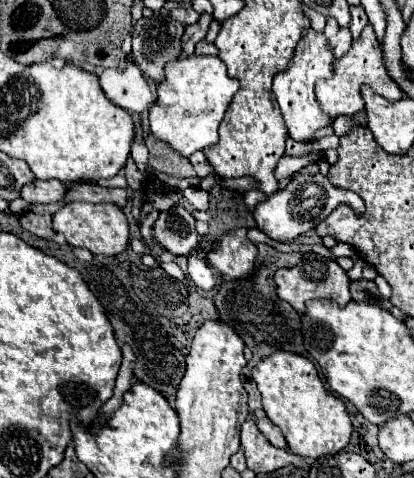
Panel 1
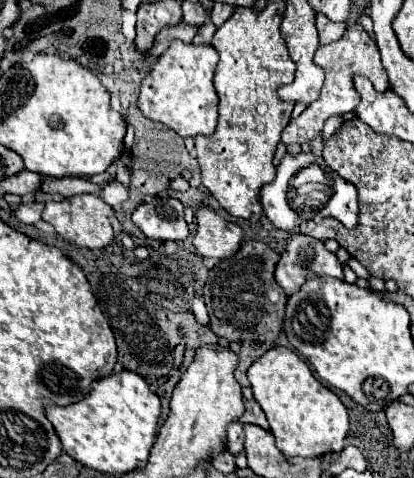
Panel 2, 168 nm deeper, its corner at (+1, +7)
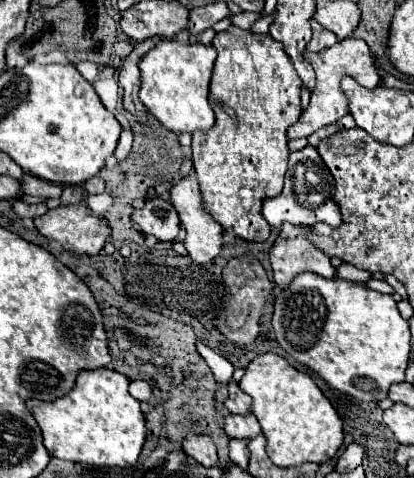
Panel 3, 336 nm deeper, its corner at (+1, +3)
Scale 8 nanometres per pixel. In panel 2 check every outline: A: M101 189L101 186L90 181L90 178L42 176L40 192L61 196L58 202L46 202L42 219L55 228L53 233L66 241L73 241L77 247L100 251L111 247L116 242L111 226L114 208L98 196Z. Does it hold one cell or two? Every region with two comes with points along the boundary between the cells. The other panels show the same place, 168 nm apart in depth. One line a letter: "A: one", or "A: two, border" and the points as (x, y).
A: two, border (97, 195), (83, 192), (61, 198)

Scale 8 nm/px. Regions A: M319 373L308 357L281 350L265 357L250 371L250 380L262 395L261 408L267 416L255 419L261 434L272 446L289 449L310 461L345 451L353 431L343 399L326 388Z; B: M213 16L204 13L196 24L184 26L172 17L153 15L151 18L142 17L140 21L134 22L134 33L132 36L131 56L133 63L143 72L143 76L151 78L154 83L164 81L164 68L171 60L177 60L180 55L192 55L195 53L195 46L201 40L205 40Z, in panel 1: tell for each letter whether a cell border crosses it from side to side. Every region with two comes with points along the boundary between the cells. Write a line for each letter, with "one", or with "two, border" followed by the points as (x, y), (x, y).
A: two, border (267, 416), (280, 430), (288, 448)
B: two, border (185, 26), (180, 38), (180, 51), (182, 53)

